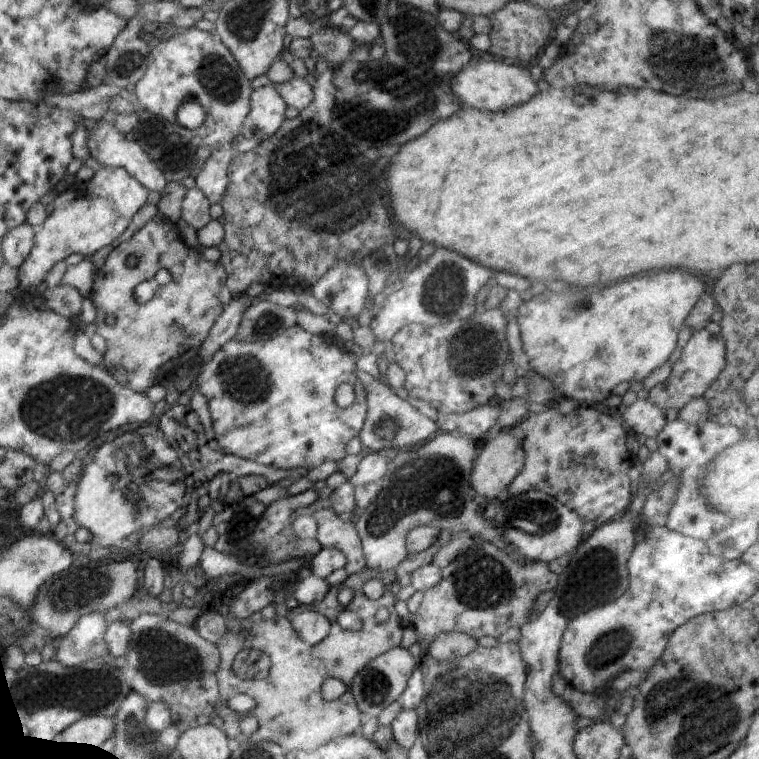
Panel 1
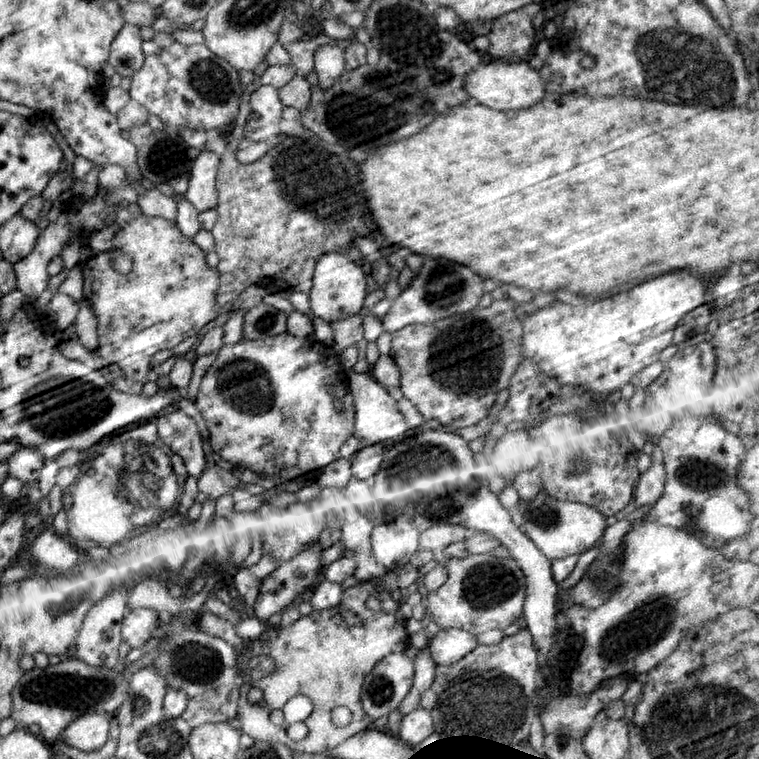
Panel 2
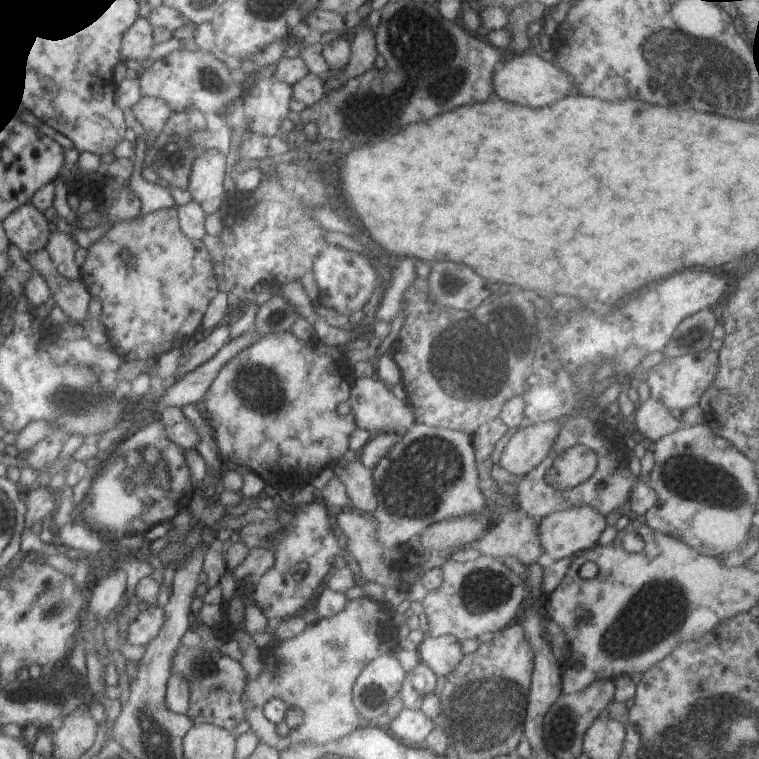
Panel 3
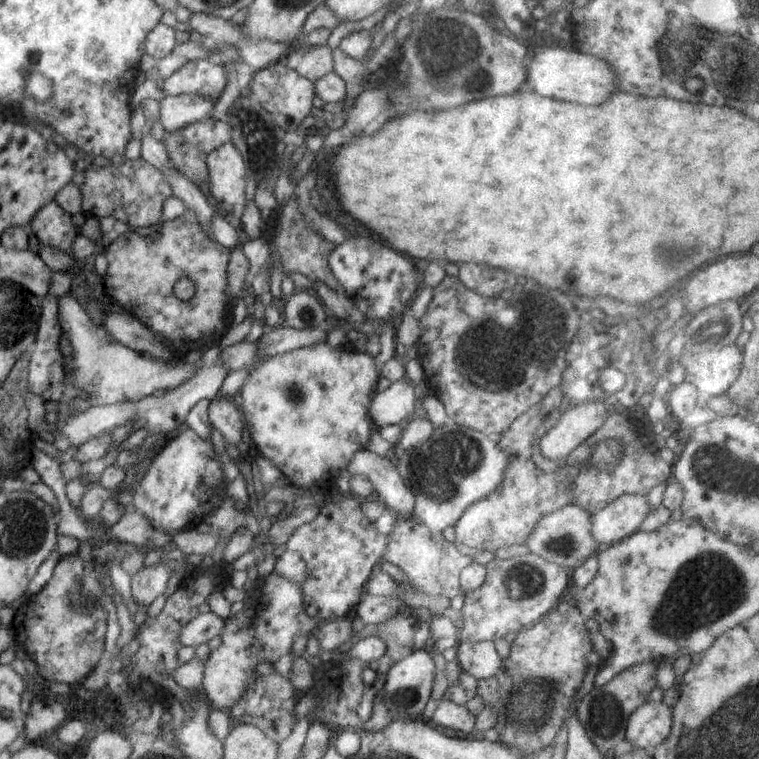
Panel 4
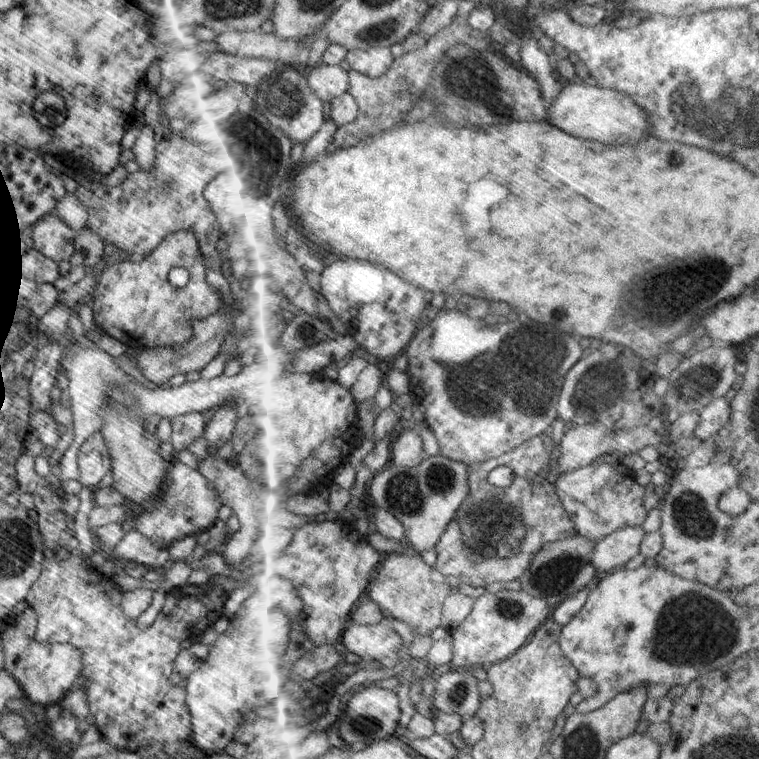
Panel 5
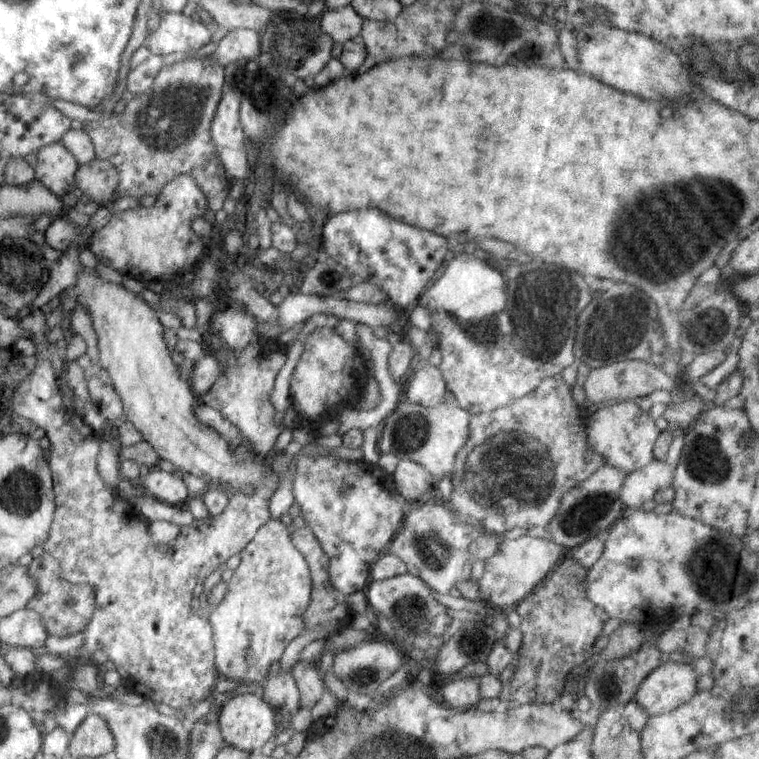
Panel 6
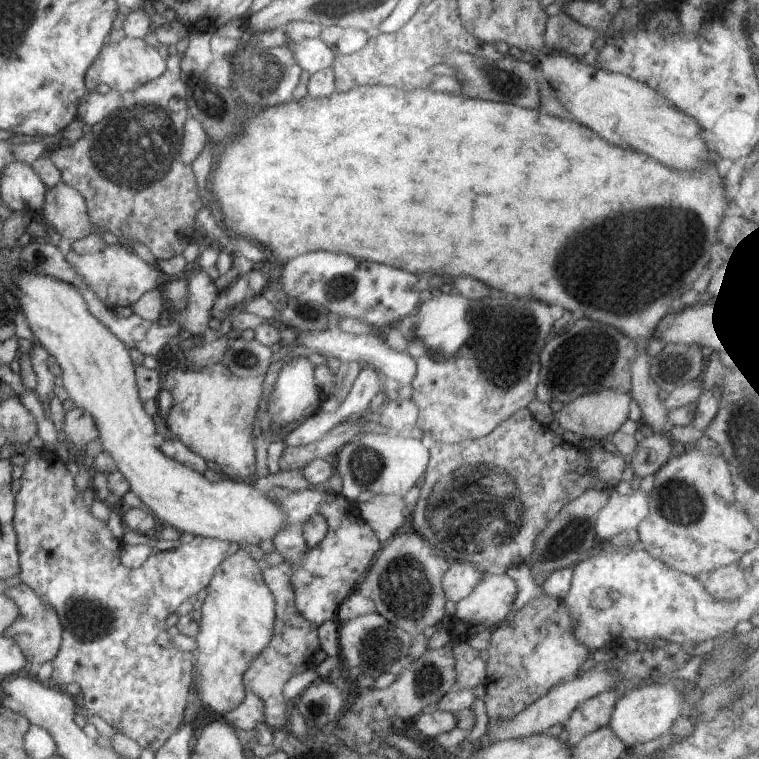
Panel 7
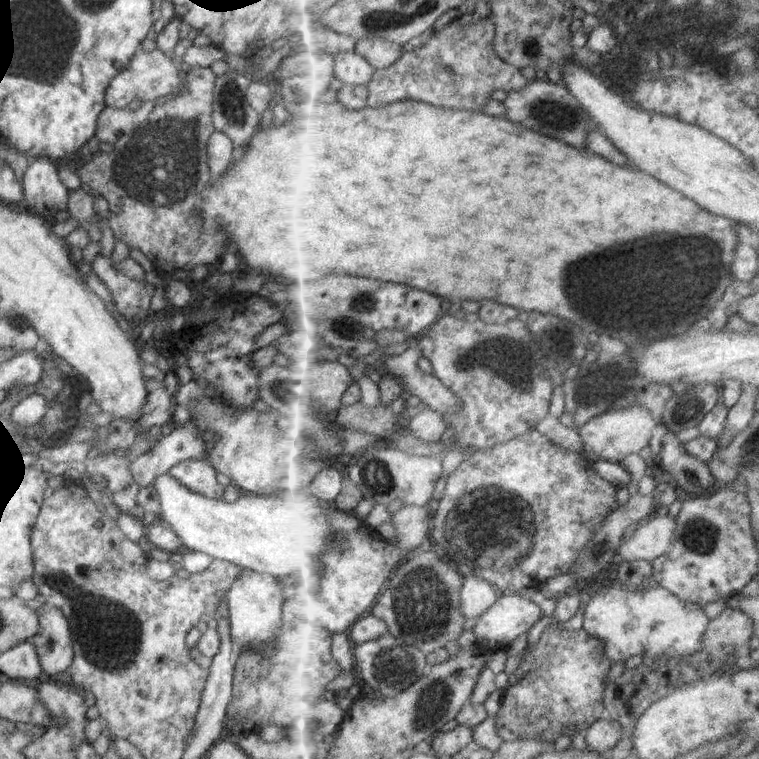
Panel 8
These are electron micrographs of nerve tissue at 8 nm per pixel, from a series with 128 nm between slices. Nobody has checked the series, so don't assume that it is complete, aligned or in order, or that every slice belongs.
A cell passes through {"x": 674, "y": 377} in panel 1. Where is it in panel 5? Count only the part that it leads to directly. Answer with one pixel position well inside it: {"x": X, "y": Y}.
{"x": 713, "y": 419}

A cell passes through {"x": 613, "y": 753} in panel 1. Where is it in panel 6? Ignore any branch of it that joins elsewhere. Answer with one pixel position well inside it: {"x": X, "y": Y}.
{"x": 675, "y": 683}

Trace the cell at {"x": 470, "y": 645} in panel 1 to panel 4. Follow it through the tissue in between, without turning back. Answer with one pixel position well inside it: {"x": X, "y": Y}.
{"x": 481, "y": 661}

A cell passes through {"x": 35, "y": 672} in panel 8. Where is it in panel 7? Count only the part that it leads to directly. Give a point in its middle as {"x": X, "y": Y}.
{"x": 2, "y": 656}

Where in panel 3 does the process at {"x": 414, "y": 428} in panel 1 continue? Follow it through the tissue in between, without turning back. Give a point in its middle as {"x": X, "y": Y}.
{"x": 376, "y": 409}

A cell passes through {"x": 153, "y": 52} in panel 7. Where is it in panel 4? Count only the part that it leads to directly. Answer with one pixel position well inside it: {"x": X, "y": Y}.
{"x": 200, "y": 77}

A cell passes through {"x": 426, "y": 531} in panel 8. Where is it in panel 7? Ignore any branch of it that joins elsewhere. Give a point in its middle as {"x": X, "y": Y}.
{"x": 385, "y": 513}

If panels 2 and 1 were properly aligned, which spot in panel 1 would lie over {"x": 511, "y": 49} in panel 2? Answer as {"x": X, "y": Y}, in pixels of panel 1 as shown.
{"x": 517, "y": 47}

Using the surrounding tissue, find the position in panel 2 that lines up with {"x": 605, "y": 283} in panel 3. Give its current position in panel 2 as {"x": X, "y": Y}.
{"x": 599, "y": 285}

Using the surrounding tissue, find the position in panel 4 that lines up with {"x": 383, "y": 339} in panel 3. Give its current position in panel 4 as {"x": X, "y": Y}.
{"x": 411, "y": 336}

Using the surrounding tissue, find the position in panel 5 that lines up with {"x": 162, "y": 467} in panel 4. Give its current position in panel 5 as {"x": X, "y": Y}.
{"x": 151, "y": 493}

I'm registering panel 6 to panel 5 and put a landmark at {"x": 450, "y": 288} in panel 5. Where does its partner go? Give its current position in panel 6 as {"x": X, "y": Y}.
{"x": 460, "y": 231}

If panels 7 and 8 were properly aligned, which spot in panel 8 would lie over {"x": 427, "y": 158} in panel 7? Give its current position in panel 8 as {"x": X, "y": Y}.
{"x": 455, "y": 176}

